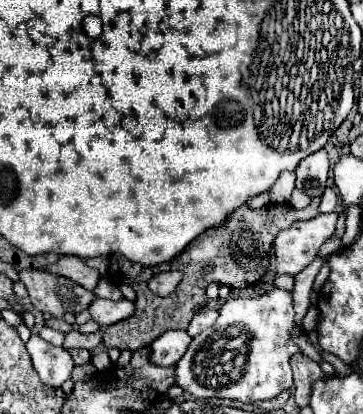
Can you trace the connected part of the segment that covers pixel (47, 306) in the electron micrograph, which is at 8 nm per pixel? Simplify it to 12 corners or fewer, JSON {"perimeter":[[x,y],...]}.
{"perimeter":[[21,269],[33,307],[53,317],[79,315],[95,299],[71,279]]}

